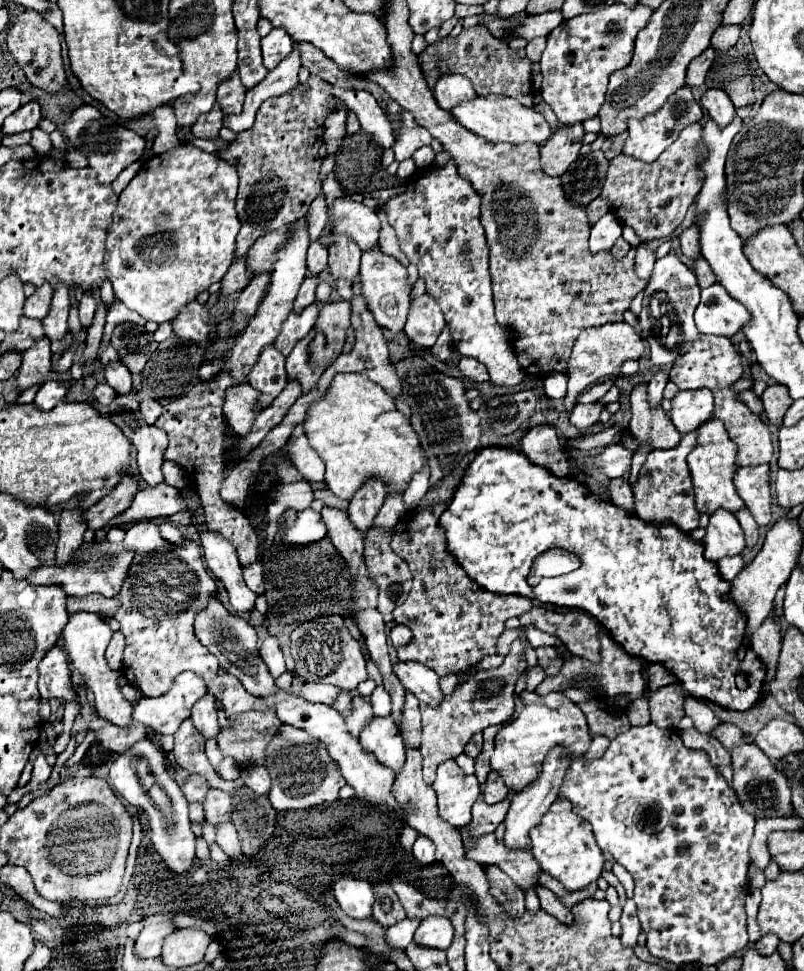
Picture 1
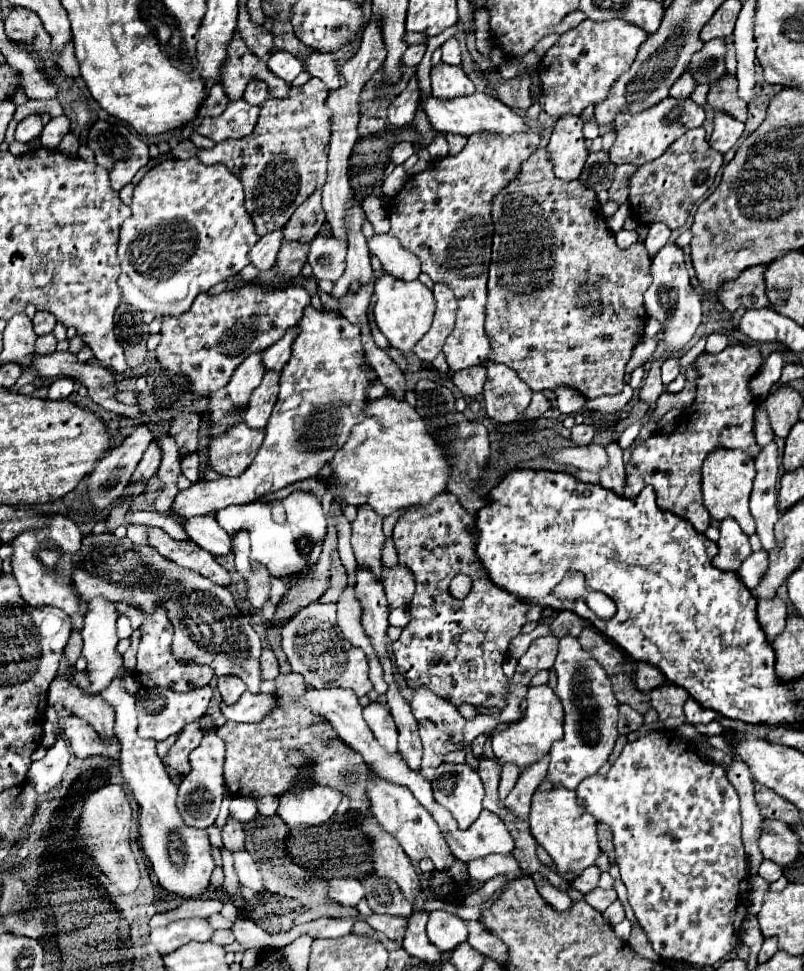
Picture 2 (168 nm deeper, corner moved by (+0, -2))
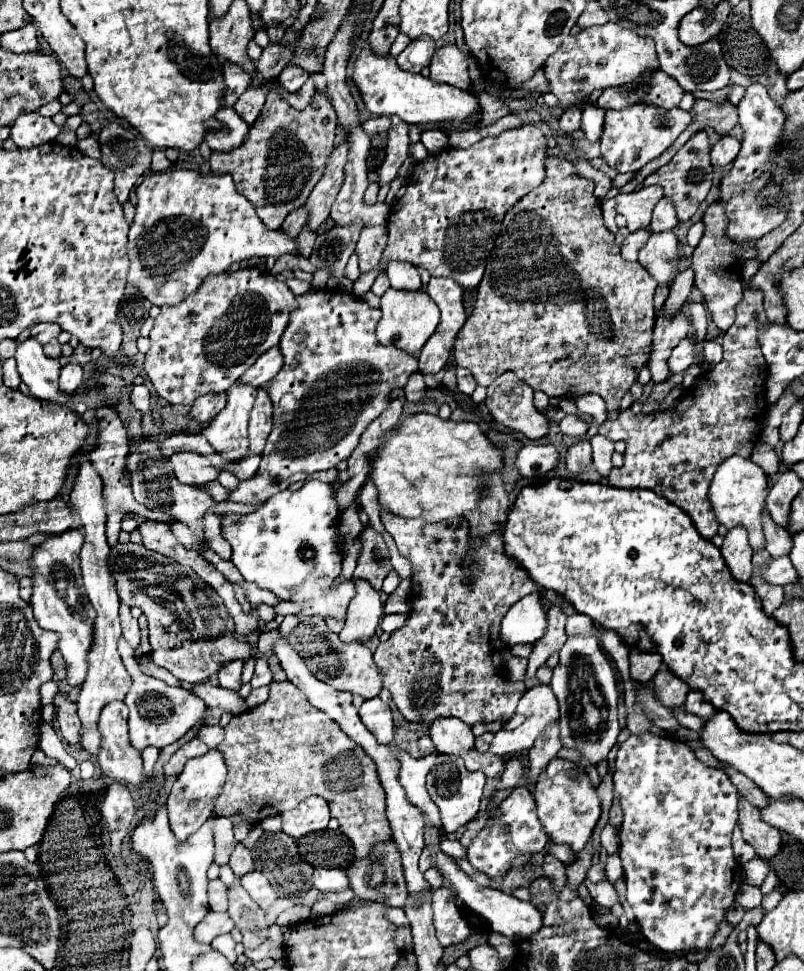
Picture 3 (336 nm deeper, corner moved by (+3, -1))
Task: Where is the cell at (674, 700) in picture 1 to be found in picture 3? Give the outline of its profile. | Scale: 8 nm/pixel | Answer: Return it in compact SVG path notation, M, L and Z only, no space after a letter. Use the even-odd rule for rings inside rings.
M663 665L663 669L653 677L653 683L655 683L655 695L661 703L665 703L665 707L673 709L673 707L685 703L689 685L685 685L685 681L681 681L679 677L675 677L667 669L667 665Z

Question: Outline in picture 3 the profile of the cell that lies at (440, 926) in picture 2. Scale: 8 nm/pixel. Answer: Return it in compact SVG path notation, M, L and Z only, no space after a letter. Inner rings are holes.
M441 887L433 891L433 925L437 929L437 939L443 947L461 943L471 933L467 921L461 917L455 897L457 895L453 889Z

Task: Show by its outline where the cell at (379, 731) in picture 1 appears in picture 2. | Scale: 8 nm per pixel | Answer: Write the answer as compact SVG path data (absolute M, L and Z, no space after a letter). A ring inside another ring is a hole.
M370 702L364 708L364 720L368 722L368 728L372 730L378 744L386 752L394 754L398 750L398 734L396 734L396 724L392 722L392 716L388 714L388 708L380 702Z

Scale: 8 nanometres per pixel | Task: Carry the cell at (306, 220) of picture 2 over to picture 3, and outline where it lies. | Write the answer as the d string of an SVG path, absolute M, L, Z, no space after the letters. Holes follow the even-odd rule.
M343 141L339 147L335 147L333 157L325 169L325 175L309 195L307 205L313 209L313 213L309 213L309 229L313 231L329 217L329 209L343 185L343 179L345 179L343 169L347 163L347 153L349 153L349 143Z

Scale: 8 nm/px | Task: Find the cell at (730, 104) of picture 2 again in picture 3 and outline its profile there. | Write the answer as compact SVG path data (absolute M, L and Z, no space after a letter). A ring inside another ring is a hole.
M699 99L699 101L695 101L691 113L693 113L691 125L689 125L689 127L675 139L675 143L673 143L669 149L665 149L653 163L647 163L647 165L639 171L639 175L637 175L629 185L625 185L625 187L621 189L623 193L635 191L635 189L643 183L643 179L645 179L647 175L651 175L653 171L657 171L659 167L663 167L665 163L669 163L671 157L685 145L685 141L689 141L689 139L693 137L693 133L699 133L699 131L703 131L705 127L711 127L711 129L715 129L719 135L729 135L729 131L737 125L737 109L735 109L729 101L725 101L725 103L711 103L711 101Z

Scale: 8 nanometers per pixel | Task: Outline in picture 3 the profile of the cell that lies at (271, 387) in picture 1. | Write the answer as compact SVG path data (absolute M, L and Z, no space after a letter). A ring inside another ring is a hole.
M259 389L255 405L251 409L251 419L249 419L249 451L253 455L263 455L265 449L265 441L271 433L271 401L269 395Z

